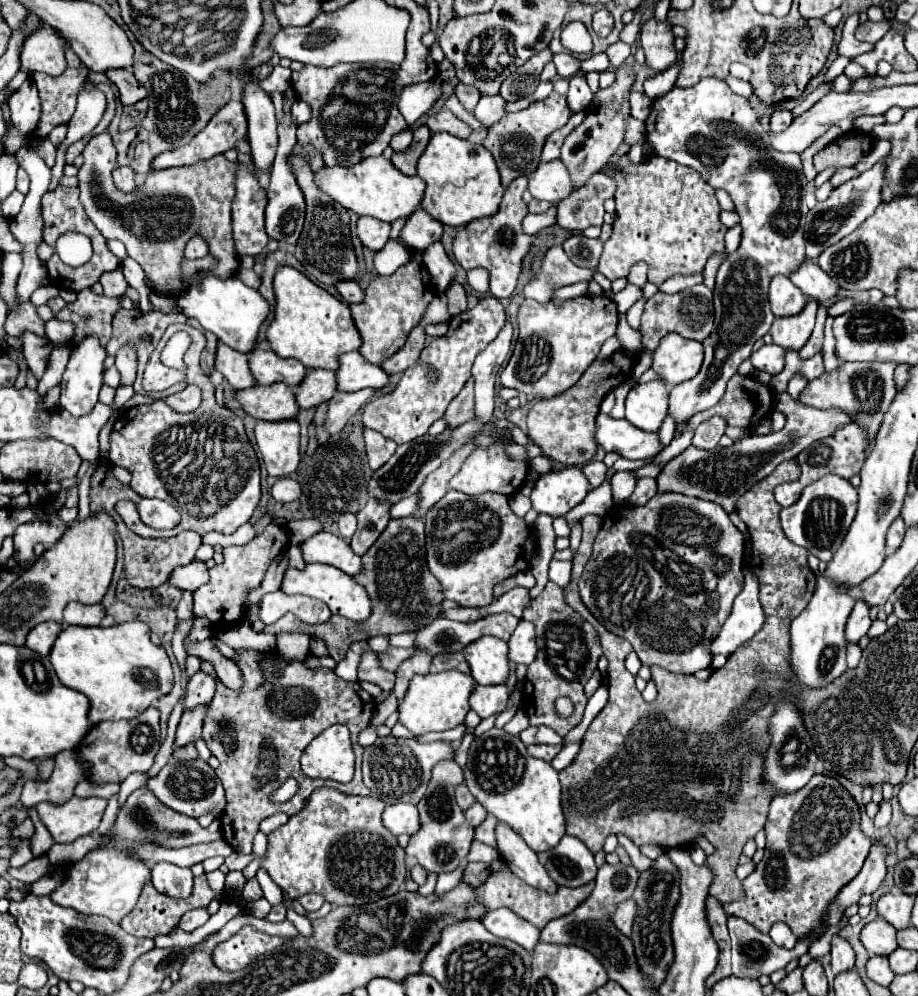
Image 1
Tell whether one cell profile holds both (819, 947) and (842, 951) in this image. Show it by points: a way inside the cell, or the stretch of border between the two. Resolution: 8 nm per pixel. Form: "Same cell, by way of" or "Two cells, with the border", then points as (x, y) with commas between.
Two cells, with the border (830, 953), (833, 937), (835, 936), (835, 933), (838, 933)

